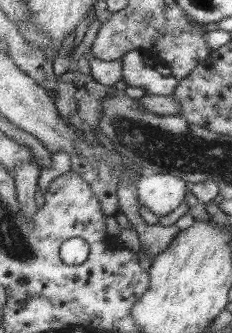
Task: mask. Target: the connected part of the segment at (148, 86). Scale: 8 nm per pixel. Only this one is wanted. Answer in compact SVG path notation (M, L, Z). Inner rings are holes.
M135 49L125 53L120 58L122 62L121 80L128 87L137 87L146 95L171 96L178 81L172 76L161 76L152 67L145 67L142 63L143 53Z

